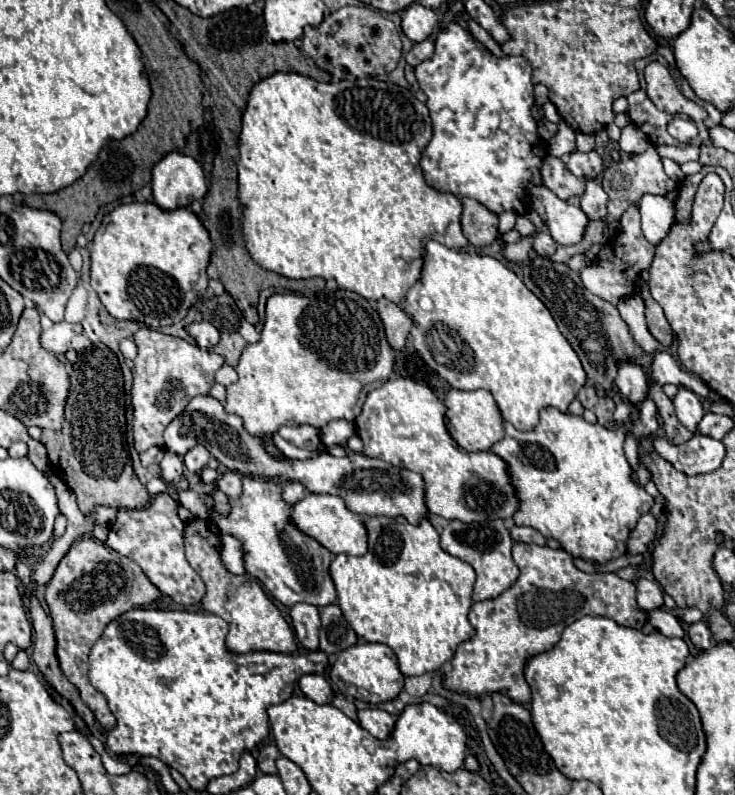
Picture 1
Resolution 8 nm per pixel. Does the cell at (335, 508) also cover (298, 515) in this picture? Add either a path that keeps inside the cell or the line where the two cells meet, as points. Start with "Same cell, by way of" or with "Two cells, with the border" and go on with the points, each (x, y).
Same cell, by way of (337, 503), (311, 505)

